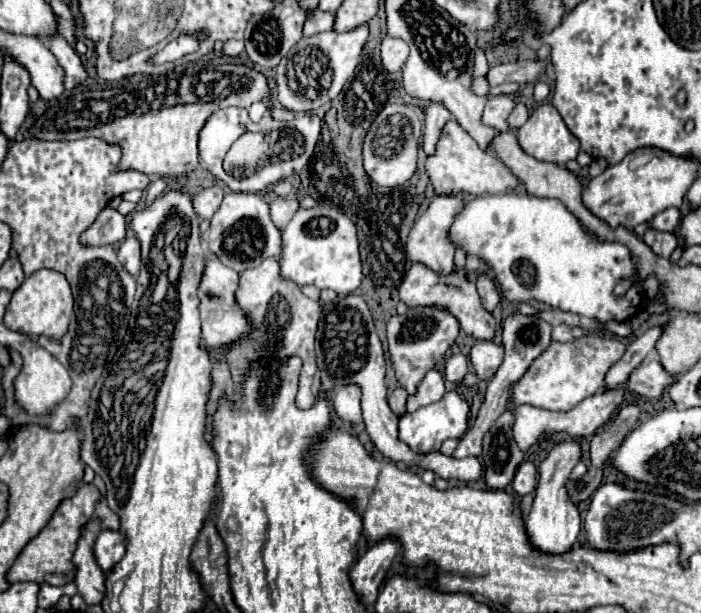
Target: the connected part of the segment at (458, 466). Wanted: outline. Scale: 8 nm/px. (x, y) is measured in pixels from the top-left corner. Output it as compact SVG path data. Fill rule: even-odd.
M350 294L344 296L332 304L322 306L322 316L318 324L318 336L316 336L316 362L320 370L320 386L318 394L324 396L328 392L334 392L336 382L342 384L358 384L362 390L362 412L364 412L364 424L366 432L376 444L376 448L390 458L396 464L402 466L422 466L426 470L436 472L436 476L448 480L448 482L474 482L482 476L482 466L478 458L464 458L456 460L450 456L444 456L440 452L430 452L424 456L414 454L406 444L398 440L398 416L388 408L386 402L386 386L384 386L384 372L386 372L386 358L382 352L382 344L378 340L372 314L364 302L364 298Z

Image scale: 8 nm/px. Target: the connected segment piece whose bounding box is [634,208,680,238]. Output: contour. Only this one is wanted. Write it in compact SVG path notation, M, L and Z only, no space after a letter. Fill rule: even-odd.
M668 208L668 210L660 212L660 214L656 214L652 220L648 220L648 222L644 222L644 224L638 224L638 226L634 228L634 234L636 234L638 238L642 238L648 228L660 230L660 232L676 232L678 224L680 224L680 210L678 210L678 208Z

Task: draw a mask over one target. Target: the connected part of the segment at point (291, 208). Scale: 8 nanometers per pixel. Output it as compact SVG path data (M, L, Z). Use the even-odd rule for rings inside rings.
M274 198L270 202L270 218L276 226L286 226L288 220L298 210L298 200L286 200L286 198Z

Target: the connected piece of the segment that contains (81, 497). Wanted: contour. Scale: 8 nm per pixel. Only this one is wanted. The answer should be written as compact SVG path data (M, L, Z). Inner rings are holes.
M82 484L72 498L64 498L58 504L50 522L46 524L44 532L40 532L34 540L30 540L30 544L26 544L22 554L16 558L14 566L8 572L8 580L12 580L12 582L32 580L32 582L38 582L38 584L48 582L50 586L64 586L68 582L74 582L72 556L74 556L76 544L80 540L82 528L94 516L94 508L100 502L100 498L102 498L102 494L94 484Z

